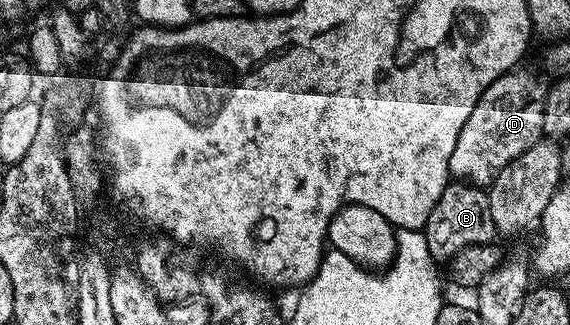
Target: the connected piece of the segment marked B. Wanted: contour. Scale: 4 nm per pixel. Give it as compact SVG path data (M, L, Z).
M450 182L439 194L439 202L435 202L435 210L431 210L431 218L427 218L423 235L427 238L427 250L434 261L449 262L464 247L476 244L492 244L499 233L495 226L495 218L491 218L491 202L489 193L484 187L464 182Z

